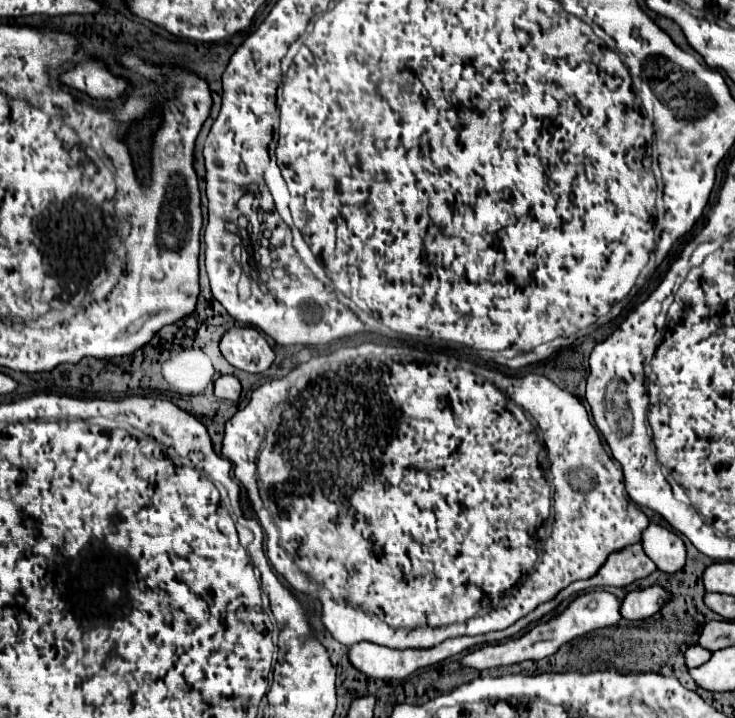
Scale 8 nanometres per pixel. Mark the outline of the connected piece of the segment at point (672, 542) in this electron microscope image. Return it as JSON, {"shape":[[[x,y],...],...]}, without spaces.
{"shape":[[[651,523],[643,531],[641,541],[643,541],[645,553],[657,563],[657,569],[665,573],[675,573],[683,569],[687,561],[687,549],[677,533],[657,523]]]}

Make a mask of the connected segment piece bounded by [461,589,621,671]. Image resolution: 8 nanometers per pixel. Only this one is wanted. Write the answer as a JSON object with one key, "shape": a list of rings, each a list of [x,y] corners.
{"shape":[[[589,591],[583,593],[579,597],[575,597],[559,615],[551,617],[549,621],[539,621],[533,629],[529,629],[525,635],[515,637],[515,639],[507,639],[505,643],[495,643],[495,645],[483,645],[481,649],[469,653],[463,657],[461,665],[467,667],[475,667],[479,671],[483,669],[491,669],[491,667],[499,667],[499,665],[513,665],[525,659],[543,659],[553,655],[561,645],[565,645],[567,641],[585,635],[593,629],[601,629],[601,627],[609,627],[621,621],[621,599],[609,591]]]}

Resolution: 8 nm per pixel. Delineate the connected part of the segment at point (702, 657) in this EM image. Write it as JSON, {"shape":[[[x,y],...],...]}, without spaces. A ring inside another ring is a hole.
{"shape":[[[693,645],[687,649],[685,653],[685,661],[687,661],[687,667],[701,667],[701,663],[709,661],[709,655],[713,655],[709,649],[701,647],[701,645]]]}

